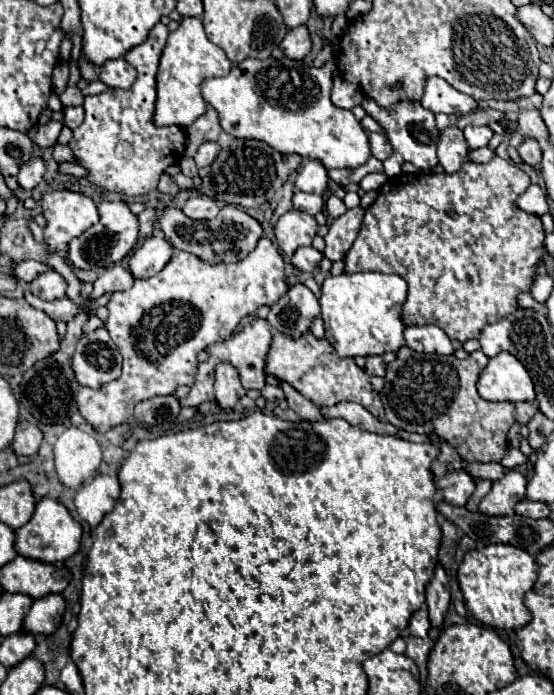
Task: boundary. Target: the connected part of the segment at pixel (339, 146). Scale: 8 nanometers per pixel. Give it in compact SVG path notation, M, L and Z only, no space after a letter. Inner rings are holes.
M244 59L226 77L202 83L204 99L216 109L226 133L242 139L266 141L280 153L298 153L320 161L326 169L356 169L370 159L368 133L352 111L334 107L330 101L334 61L324 67L308 67L304 61Z

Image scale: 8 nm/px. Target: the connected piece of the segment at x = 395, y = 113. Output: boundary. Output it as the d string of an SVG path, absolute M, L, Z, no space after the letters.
M366 97L362 101L362 107L366 109L368 115L372 115L384 127L386 137L390 139L390 143L394 147L394 155L384 161L384 173L388 177L398 177L400 175L400 167L406 161L416 165L418 169L430 169L430 167L438 165L436 147L438 147L438 141L440 141L440 131L436 129L434 113L432 111L422 109L418 101L400 101L400 103L392 105L390 109L382 109L370 97Z

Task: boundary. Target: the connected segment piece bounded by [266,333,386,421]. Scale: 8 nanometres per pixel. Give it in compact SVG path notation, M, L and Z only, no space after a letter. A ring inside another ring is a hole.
M274 333L274 341L266 359L266 373L290 383L300 395L320 407L332 407L342 401L354 401L366 407L380 421L386 421L380 395L378 391L374 391L370 377L354 363L354 359L340 359L326 339L316 339L312 333L306 333L300 339Z

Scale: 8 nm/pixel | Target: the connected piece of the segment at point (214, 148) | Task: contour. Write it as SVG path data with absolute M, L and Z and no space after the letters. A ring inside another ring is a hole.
M202 143L194 155L194 161L196 161L196 167L206 167L206 165L212 165L212 161L216 159L220 151L220 145L218 143Z

